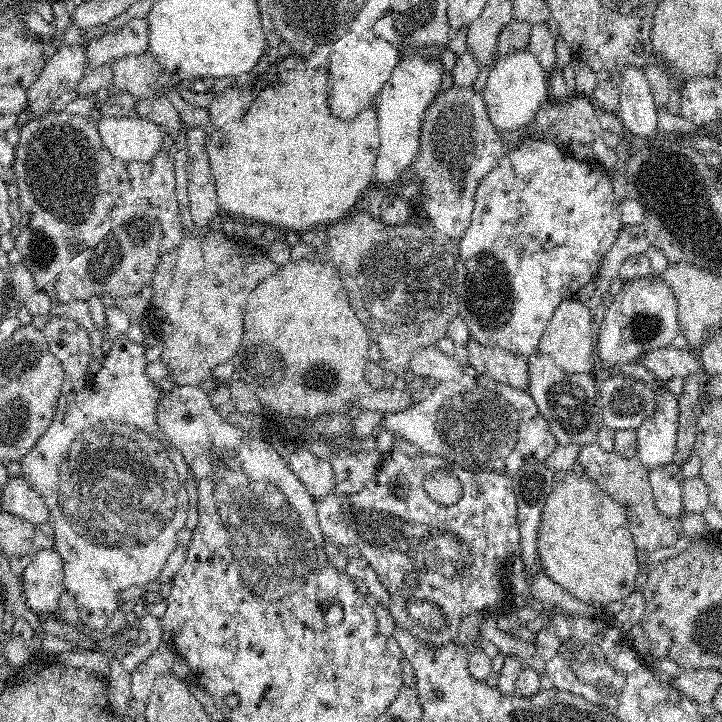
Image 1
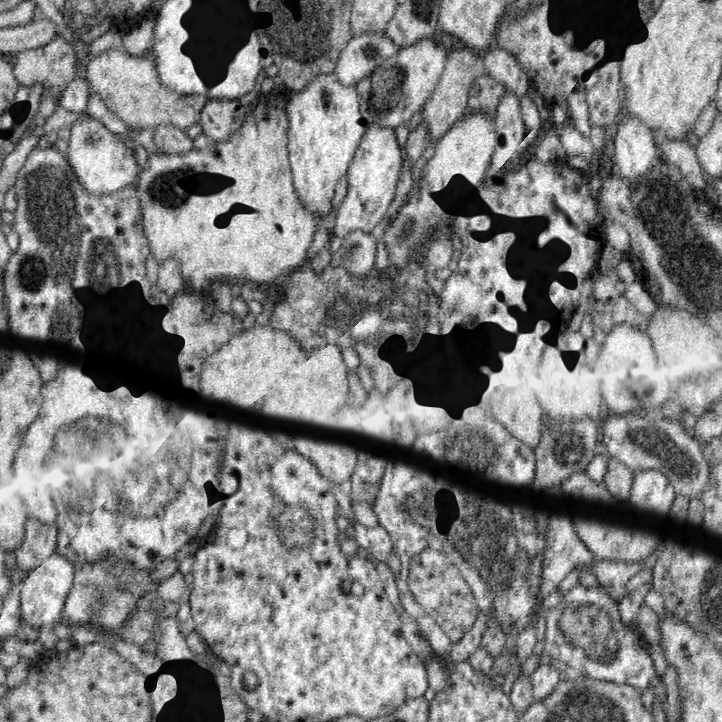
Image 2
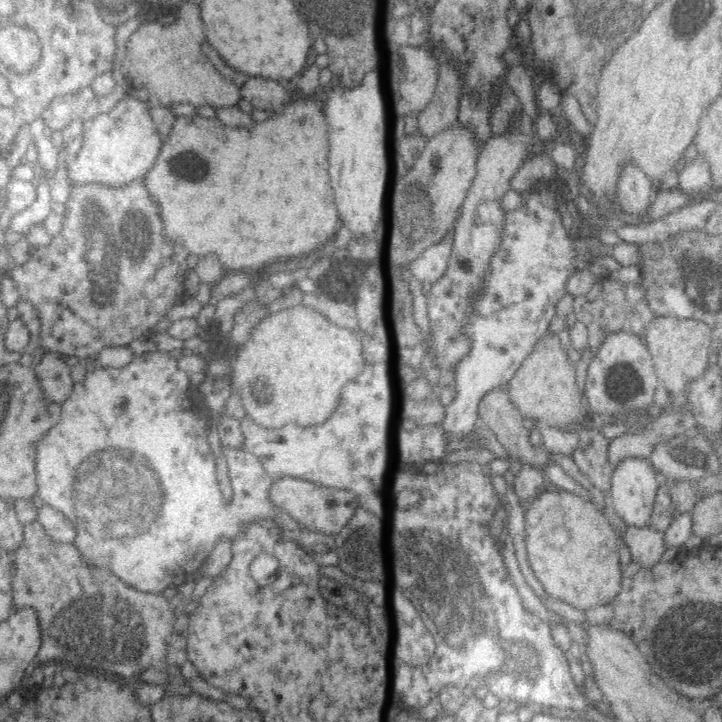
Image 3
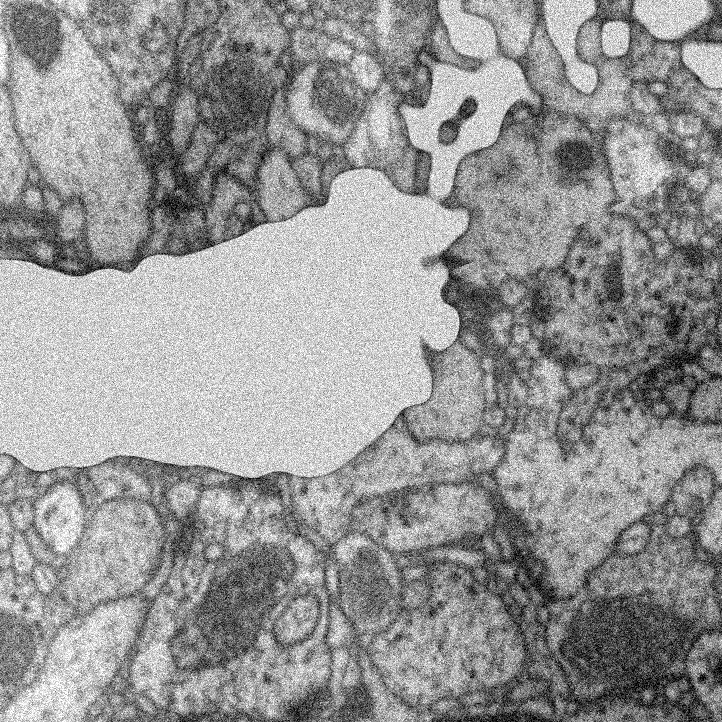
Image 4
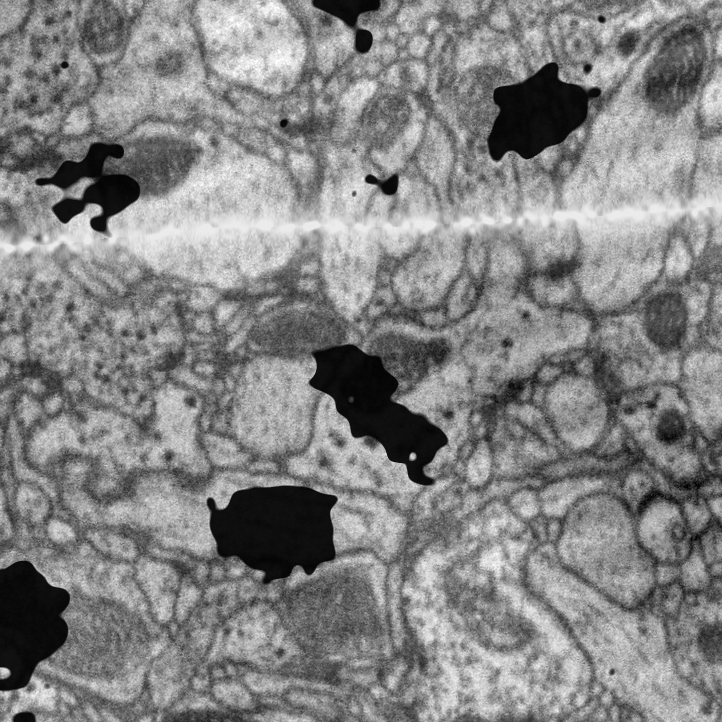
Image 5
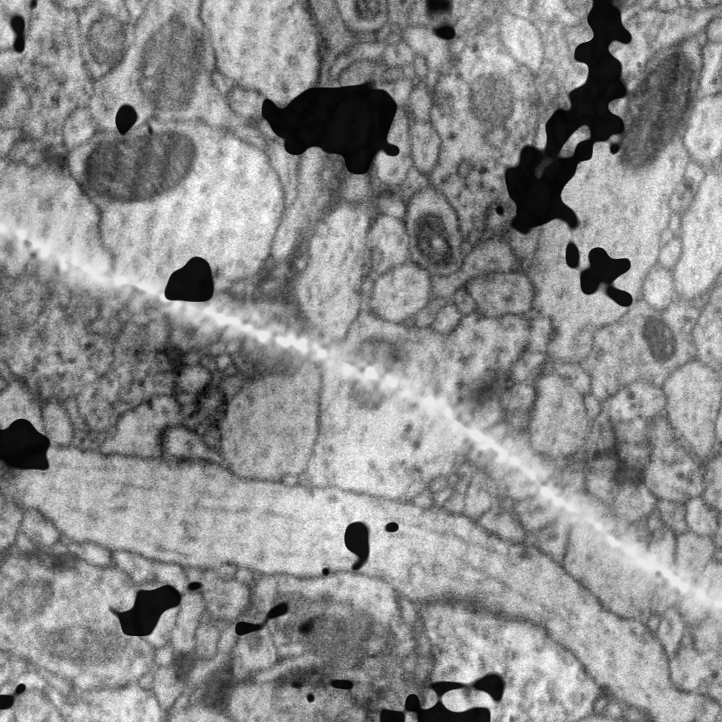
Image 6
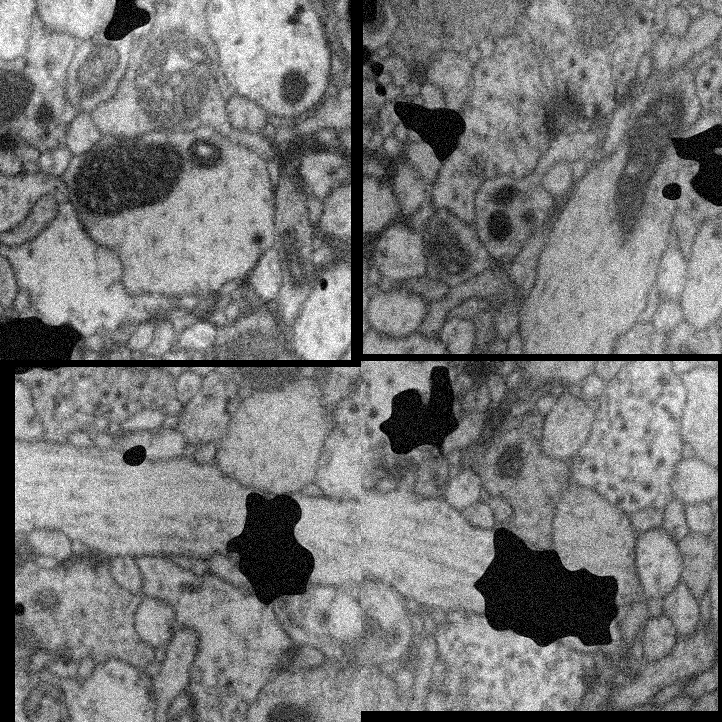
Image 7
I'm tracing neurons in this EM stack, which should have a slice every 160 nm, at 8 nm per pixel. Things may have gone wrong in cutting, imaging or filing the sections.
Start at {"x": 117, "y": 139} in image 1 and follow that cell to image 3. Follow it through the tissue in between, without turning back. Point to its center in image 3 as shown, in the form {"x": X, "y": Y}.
{"x": 122, "y": 145}

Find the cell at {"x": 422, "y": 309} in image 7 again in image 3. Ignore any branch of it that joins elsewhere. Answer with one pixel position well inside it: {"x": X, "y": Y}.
{"x": 423, "y": 209}

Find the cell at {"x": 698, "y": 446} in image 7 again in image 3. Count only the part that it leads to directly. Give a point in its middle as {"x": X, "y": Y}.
{"x": 681, "y": 347}

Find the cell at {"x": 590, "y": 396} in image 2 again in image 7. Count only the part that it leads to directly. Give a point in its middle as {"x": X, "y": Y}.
{"x": 568, "y": 426}

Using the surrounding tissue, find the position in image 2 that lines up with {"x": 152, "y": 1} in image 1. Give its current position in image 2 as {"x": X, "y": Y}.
{"x": 140, "y": 16}

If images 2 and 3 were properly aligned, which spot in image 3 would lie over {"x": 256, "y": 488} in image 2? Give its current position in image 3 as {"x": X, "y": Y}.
{"x": 242, "y": 526}

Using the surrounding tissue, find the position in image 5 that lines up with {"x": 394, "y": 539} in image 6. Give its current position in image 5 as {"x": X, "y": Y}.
{"x": 395, "y": 533}

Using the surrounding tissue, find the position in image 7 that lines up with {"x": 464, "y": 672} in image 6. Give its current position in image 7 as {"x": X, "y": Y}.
{"x": 450, "y": 656}

